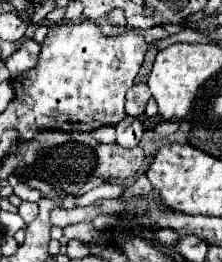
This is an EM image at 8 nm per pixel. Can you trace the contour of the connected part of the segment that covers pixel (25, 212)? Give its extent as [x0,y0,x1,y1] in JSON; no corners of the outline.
[19,202,39,224]

